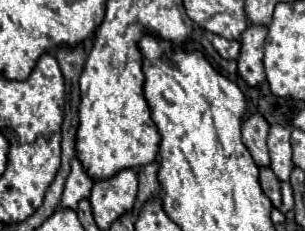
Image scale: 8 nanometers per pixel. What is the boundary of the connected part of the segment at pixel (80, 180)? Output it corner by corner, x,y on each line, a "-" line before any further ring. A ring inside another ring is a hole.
73,159
71,173
65,181
65,189
63,189
63,197
61,197
61,209
77,211
77,203
91,195
91,187
93,187
93,181
89,179
89,175
85,175
85,169
81,167
81,163
77,163
77,159

